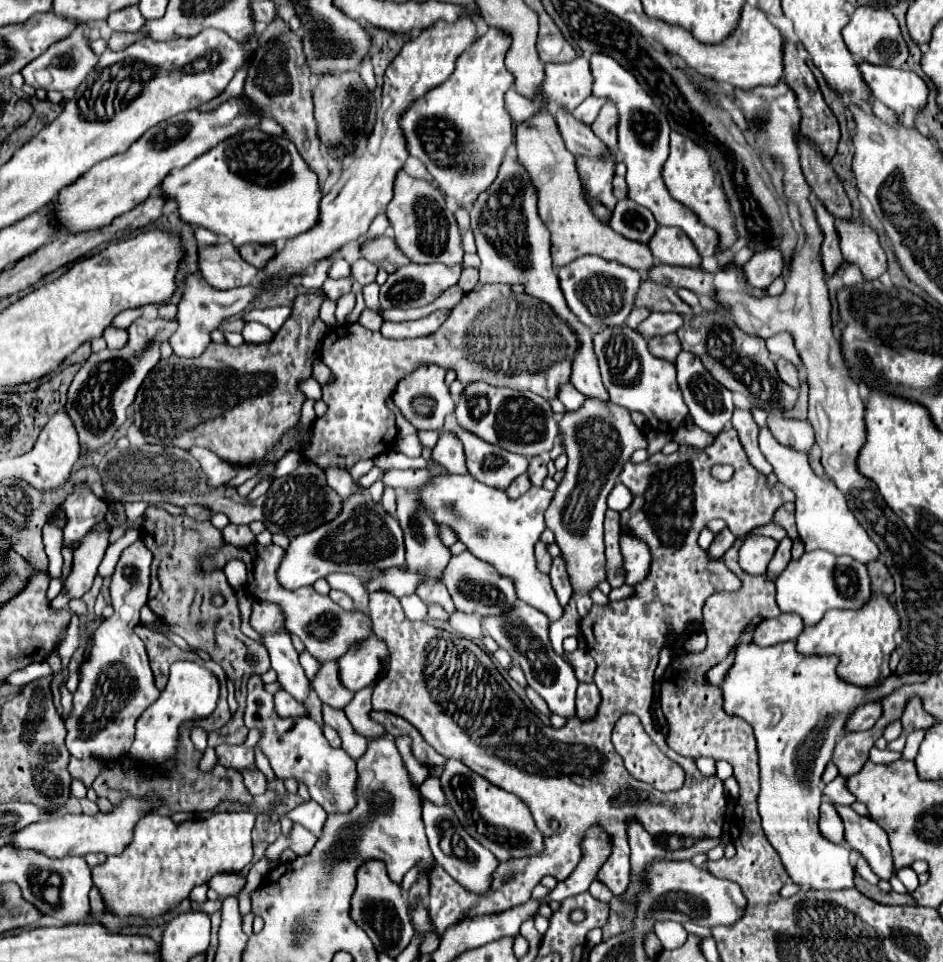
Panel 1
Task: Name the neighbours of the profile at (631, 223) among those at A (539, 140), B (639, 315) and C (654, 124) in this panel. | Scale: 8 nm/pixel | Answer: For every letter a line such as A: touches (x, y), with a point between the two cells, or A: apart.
A: touches (626, 236)
B: apart
C: touches (645, 208)

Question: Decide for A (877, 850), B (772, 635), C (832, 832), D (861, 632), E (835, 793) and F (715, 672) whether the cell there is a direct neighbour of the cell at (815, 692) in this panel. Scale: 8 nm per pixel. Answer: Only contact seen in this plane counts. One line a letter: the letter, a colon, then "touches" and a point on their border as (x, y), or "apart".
A: touches (848, 848)
B: touches (771, 645)
C: touches (819, 829)
D: touches (823, 654)
E: touches (822, 792)
F: touches (729, 668)

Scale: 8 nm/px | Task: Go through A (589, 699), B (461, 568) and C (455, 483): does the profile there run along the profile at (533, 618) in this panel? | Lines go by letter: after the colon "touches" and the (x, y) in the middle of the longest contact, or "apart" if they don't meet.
A: touches (575, 699)
B: touches (501, 613)
C: touches (535, 608)

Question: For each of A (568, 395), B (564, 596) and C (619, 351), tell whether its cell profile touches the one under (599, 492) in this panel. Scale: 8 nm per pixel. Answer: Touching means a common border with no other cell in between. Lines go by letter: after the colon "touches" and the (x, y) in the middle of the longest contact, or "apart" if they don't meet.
A: touches (578, 408)
B: touches (567, 573)
C: touches (621, 406)

